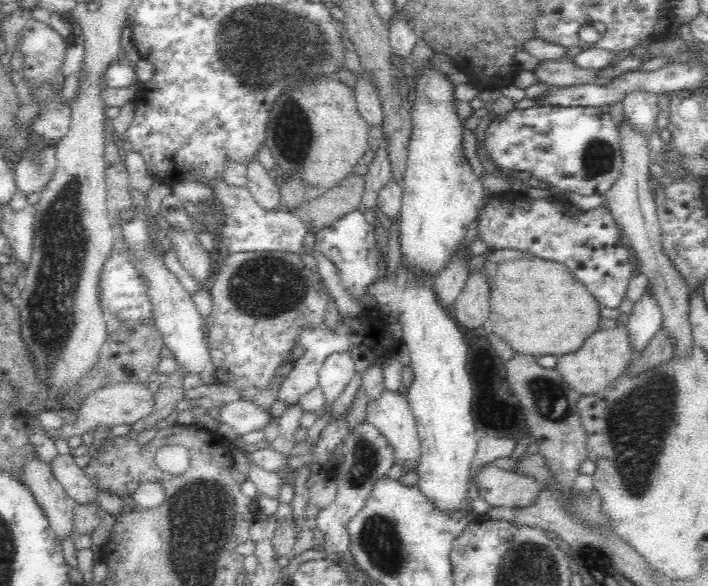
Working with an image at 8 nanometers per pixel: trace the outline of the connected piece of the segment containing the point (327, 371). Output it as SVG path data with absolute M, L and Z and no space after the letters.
M351 352L332 353L319 370L319 388L324 394L326 408L336 401L356 373Z

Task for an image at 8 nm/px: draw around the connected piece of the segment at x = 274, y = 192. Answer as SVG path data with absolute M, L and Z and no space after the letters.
M254 159L247 164L247 175L249 178L247 187L254 200L266 210L280 208L280 186L274 183L268 172L260 165L260 161Z

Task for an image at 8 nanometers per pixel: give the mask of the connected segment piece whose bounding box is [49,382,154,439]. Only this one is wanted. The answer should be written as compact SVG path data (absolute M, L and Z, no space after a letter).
M115 383L96 390L79 403L76 420L72 424L63 424L58 430L51 429L50 433L60 438L68 439L70 436L82 436L94 432L98 427L111 428L119 424L134 424L137 420L148 416L154 408L153 395L146 383Z

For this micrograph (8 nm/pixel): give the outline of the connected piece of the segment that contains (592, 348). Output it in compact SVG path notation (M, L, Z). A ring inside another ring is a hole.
M626 326L595 331L586 338L584 345L575 352L556 358L554 369L570 388L579 395L590 395L605 390L616 378L627 370L626 366L633 360L633 346L629 340Z

